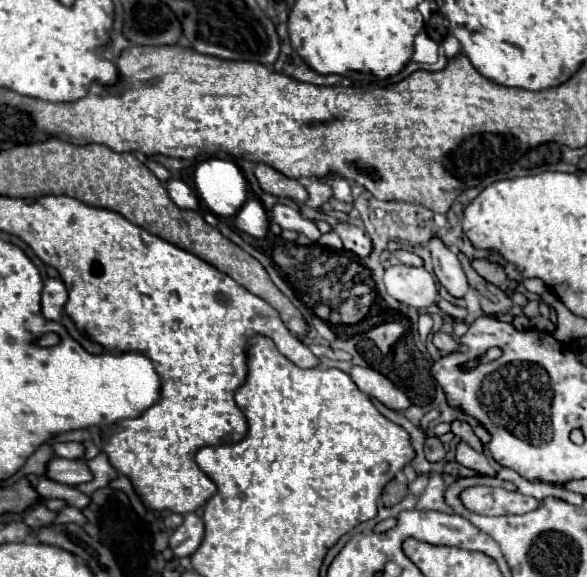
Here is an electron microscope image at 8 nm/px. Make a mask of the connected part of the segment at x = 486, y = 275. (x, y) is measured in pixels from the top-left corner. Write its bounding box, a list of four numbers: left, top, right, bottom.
[471,259,505,285]

